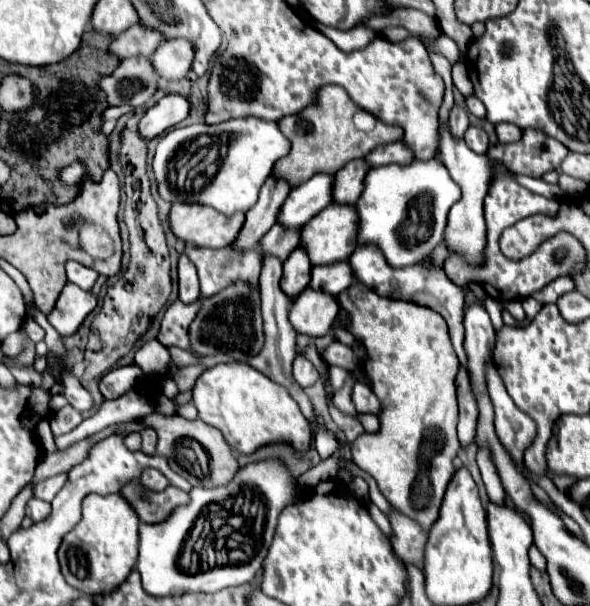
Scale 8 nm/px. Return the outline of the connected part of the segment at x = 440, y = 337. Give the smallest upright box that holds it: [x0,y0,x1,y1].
[338,281,460,529]

